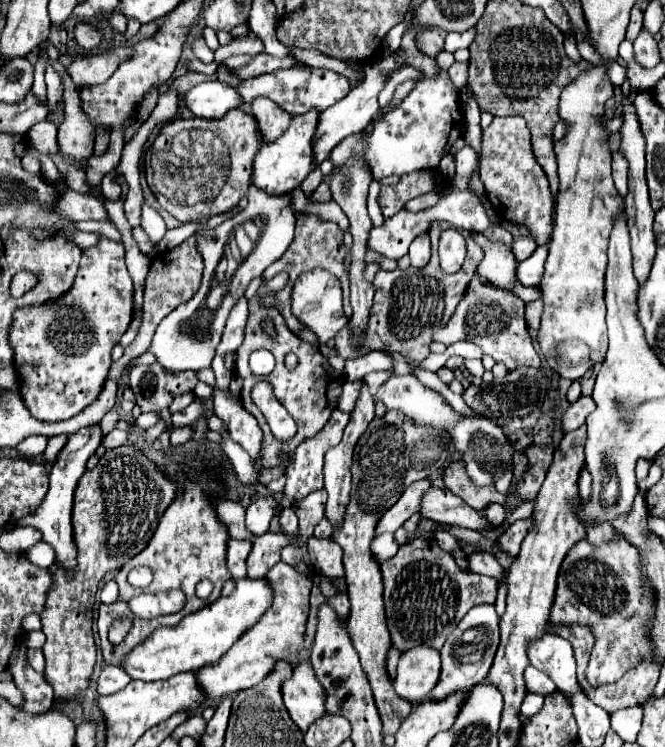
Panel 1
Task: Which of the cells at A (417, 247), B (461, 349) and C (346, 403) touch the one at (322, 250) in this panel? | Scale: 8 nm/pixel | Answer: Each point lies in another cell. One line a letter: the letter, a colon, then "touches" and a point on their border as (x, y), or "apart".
A: apart
B: apart
C: apart

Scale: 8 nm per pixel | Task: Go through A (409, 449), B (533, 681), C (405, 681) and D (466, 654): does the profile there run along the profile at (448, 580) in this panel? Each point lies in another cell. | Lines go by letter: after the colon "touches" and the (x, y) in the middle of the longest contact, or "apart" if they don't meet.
A: touches (384, 606)
B: apart
C: touches (420, 646)
D: touches (462, 618)

